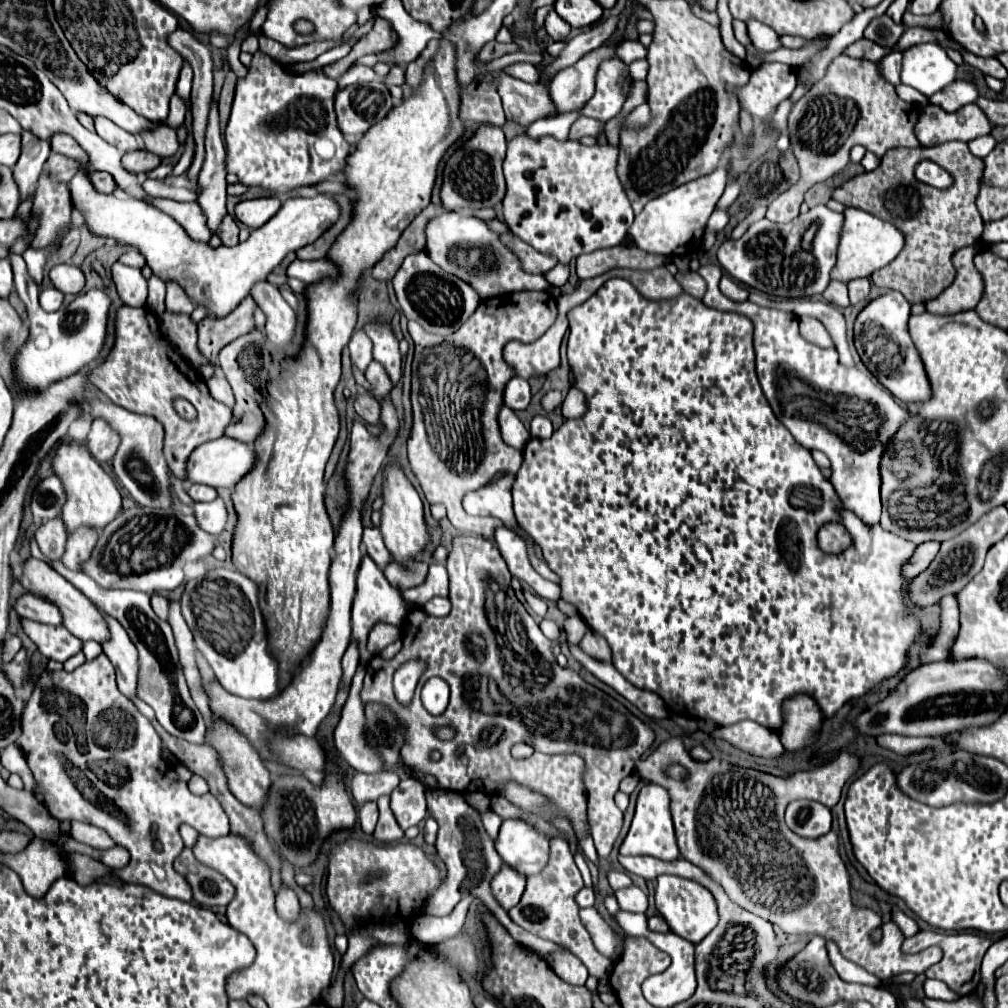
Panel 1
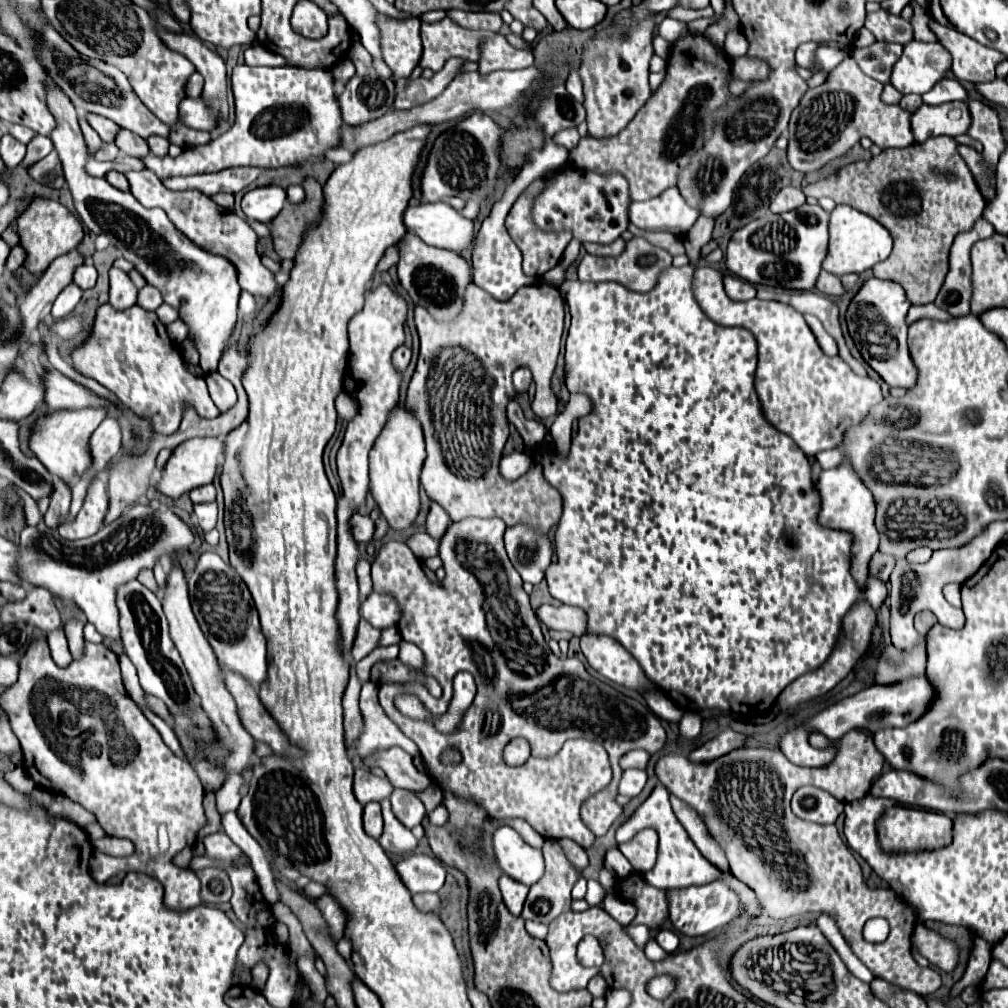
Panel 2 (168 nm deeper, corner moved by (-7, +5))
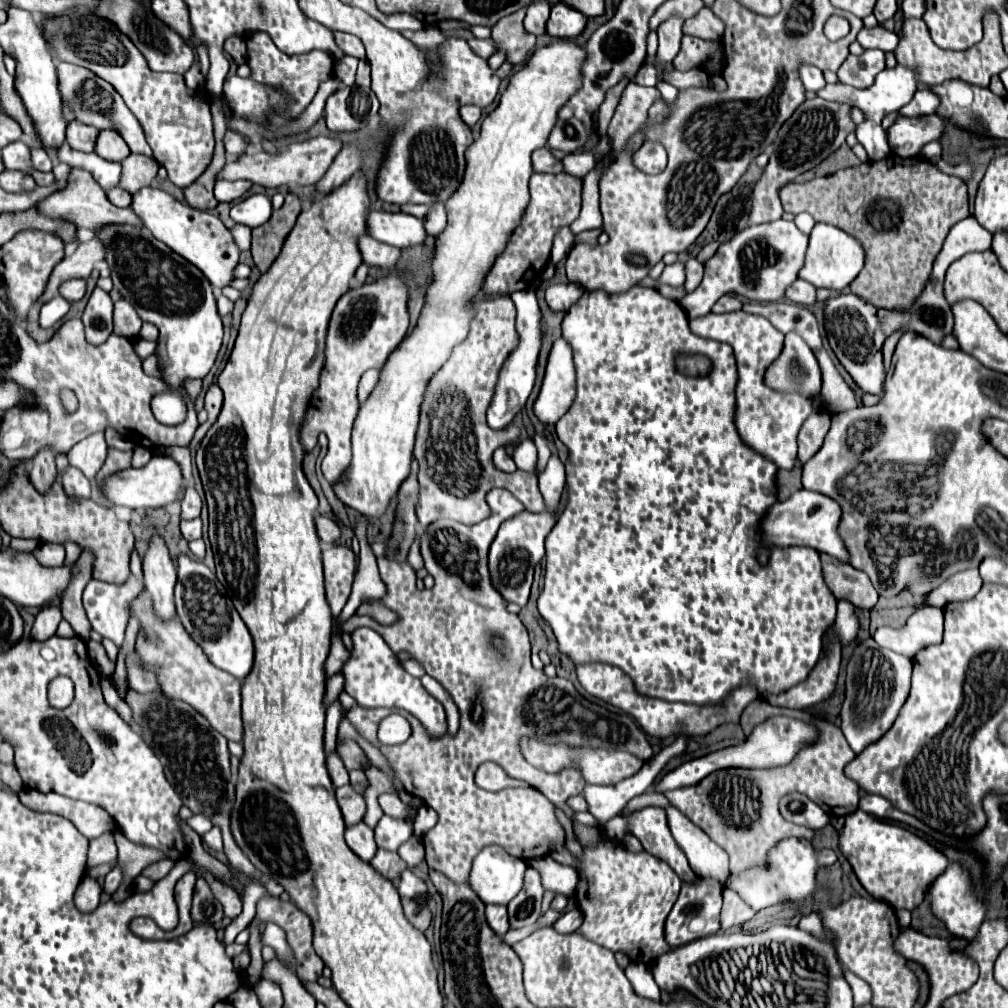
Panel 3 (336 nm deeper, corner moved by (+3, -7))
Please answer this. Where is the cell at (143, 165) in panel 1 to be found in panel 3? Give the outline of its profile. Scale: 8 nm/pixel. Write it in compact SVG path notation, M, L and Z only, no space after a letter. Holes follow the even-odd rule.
M100 130L94 152L98 156L102 156L104 160L120 162L130 154L130 148L126 146L126 142L122 140L122 136L116 130Z

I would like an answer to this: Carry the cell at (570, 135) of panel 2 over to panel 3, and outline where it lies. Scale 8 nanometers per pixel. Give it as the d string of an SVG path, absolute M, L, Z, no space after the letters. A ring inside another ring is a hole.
M544 146L540 150L534 152L534 158L532 158L532 168L534 172L550 172L550 174L558 174L562 172L562 162L556 160L550 150Z

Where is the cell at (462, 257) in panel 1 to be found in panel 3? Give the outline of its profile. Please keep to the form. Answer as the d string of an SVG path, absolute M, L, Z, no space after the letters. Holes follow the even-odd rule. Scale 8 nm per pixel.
M372 210L368 214L368 236L380 240L384 244L392 244L398 248L410 248L424 242L426 232L422 220L402 212L384 212Z

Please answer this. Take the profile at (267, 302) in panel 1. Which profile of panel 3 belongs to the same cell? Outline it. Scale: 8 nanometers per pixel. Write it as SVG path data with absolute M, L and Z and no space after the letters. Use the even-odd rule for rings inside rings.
M140 188L140 192L136 192L136 200L132 198L130 208L142 218L144 226L154 234L154 238L164 242L182 258L192 262L198 270L202 270L212 288L224 288L232 282L232 270L238 264L240 250L236 248L230 230L220 222L218 216L178 202L158 188Z

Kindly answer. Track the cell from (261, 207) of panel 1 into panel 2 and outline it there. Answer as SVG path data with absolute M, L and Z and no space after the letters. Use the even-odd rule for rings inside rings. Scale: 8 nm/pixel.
M270 184L246 192L242 198L242 212L250 220L268 224L274 220L274 216L278 216L284 204L286 204L286 190L276 184Z

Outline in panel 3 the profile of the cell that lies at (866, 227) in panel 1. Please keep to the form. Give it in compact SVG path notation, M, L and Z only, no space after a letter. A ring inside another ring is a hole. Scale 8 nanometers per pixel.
M816 224L814 230L810 232L810 244L806 250L804 268L800 268L798 278L810 282L816 288L828 288L828 290L842 292L860 274L862 266L864 266L864 250L856 238L852 238L850 234L842 232L836 226Z

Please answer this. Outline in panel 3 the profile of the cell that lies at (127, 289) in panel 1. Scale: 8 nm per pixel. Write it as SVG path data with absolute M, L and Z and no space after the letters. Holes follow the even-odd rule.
M94 288L82 314L86 340L90 344L98 346L112 334L112 310L114 310L114 304L110 296L104 290Z

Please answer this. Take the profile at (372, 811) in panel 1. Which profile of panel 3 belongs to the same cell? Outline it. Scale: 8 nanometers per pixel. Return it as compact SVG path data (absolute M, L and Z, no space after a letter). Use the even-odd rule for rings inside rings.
M358 822L358 824L350 826L350 828L346 828L346 844L364 862L370 862L374 858L374 854L376 854L374 832L364 822Z

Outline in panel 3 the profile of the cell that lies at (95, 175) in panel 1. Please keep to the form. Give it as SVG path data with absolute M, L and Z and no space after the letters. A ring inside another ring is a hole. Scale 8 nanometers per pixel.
M114 188L112 192L108 192L108 200L118 206L118 208L128 208L132 202L132 194L130 192L124 192L122 188Z

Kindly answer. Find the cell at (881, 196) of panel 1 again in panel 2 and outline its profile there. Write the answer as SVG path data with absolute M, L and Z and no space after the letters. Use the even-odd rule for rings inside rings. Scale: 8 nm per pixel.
M936 136L936 138L926 140L924 144L916 142L908 148L882 150L880 156L874 156L868 162L862 160L862 162L848 164L842 170L838 170L834 176L818 180L804 188L806 196L814 196L814 198L828 196L836 204L854 206L856 210L876 218L882 226L886 226L892 232L894 250L884 262L874 266L874 276L902 284L902 288L906 290L906 296L912 304L928 304L928 302L936 300L936 296L944 284L946 272L950 268L948 254L950 254L954 236L958 236L958 232L970 230L976 224L976 220L982 218L984 208L986 208L986 200L984 200L978 184L974 182L962 156L958 156L958 146L960 144L950 136ZM940 172L954 172L956 180L940 180Z

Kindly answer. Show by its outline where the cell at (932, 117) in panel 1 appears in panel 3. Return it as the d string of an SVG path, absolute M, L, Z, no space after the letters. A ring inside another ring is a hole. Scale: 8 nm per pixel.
M936 114L918 118L898 116L896 122L886 132L890 150L902 158L918 156L924 144L940 140L942 134L944 134L944 120Z

